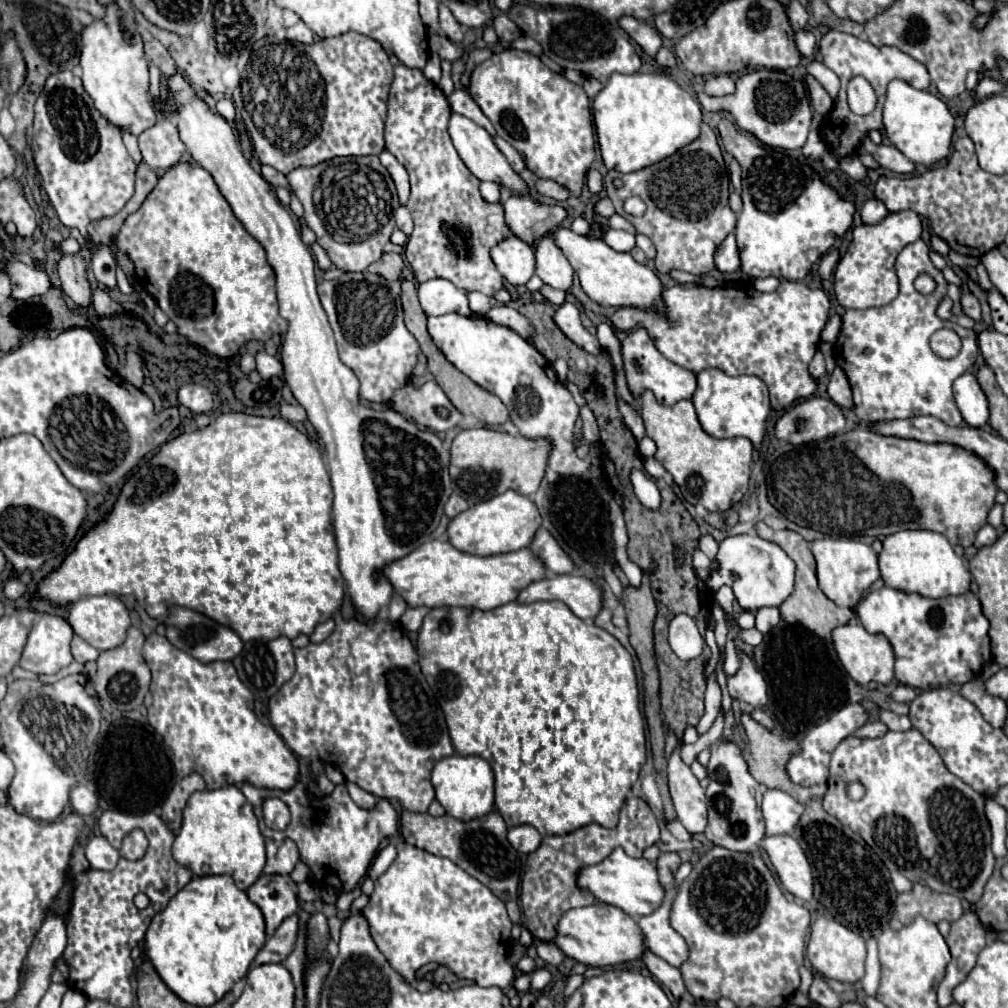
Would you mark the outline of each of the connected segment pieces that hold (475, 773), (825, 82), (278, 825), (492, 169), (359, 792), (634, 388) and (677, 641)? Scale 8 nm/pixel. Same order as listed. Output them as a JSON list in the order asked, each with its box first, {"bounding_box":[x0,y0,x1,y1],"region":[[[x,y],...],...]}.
[{"bounding_box":[431,754,493,820],"region":[[[453,754],[441,758],[431,772],[431,784],[435,788],[435,798],[447,810],[447,814],[459,820],[473,820],[485,816],[493,808],[493,770],[479,756]]]},{"bounding_box":[807,62,839,102],"region":[[[811,62],[807,66],[807,72],[819,80],[819,84],[829,92],[829,96],[833,98],[833,102],[837,100],[837,92],[839,92],[839,78],[821,62]]]},{"bounding_box":[263,798,291,830],"region":[[[279,798],[263,800],[263,818],[265,818],[265,824],[273,830],[285,830],[291,824],[291,812],[287,804]]]},{"bounding_box":[449,112,529,196],"region":[[[453,112],[451,118],[449,118],[449,136],[451,136],[451,142],[453,142],[453,146],[457,148],[461,160],[465,162],[465,166],[467,166],[479,180],[495,180],[495,182],[499,182],[499,184],[507,184],[509,188],[513,188],[513,190],[515,190],[517,194],[521,194],[521,196],[529,196],[527,184],[523,182],[523,178],[521,178],[519,174],[515,174],[515,172],[511,170],[511,166],[507,164],[505,156],[499,152],[499,148],[495,146],[493,138],[487,134],[485,128],[481,128],[481,126],[477,126],[473,120],[469,120],[469,118],[465,118],[465,116]]]},{"bounding_box":[345,782,377,808],"region":[[[345,782],[345,786],[347,786],[347,792],[349,792],[351,800],[353,800],[357,806],[361,806],[361,808],[373,808],[373,806],[375,806],[377,800],[375,800],[373,794],[365,792],[363,788],[359,788],[359,786],[353,784],[353,782]]]},{"bounding_box":[621,328,697,406],"region":[[[637,328],[629,332],[621,344],[621,352],[623,352],[623,362],[625,362],[625,372],[627,372],[627,384],[635,396],[641,396],[641,392],[651,390],[655,398],[659,400],[659,404],[667,404],[667,406],[693,396],[697,388],[697,376],[685,368],[679,368],[675,362],[667,360],[657,350],[655,342],[651,340],[645,328]]]},{"bounding_box":[669,614,703,660],"region":[[[677,614],[669,622],[669,644],[681,660],[691,660],[703,650],[703,636],[695,620],[687,614]]]}]

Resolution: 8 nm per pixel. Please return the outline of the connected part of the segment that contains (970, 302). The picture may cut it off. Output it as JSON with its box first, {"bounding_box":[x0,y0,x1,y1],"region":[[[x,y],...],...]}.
{"bounding_box":[961,292,981,322],"region":[[[963,292],[963,296],[961,296],[961,304],[963,304],[963,312],[965,312],[965,316],[973,318],[975,322],[981,318],[981,306],[979,306],[979,300],[977,300],[971,292]]]}

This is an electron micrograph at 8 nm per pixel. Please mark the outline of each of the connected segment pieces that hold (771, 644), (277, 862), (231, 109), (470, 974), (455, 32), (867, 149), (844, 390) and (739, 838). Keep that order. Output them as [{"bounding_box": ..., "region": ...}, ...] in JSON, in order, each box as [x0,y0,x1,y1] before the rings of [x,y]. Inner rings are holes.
[{"bounding_box":[753,522,907,740],"region":[[[757,522],[755,528],[763,540],[769,540],[769,542],[775,542],[777,546],[781,546],[797,564],[795,590],[779,606],[781,624],[775,630],[771,630],[771,634],[753,650],[753,660],[769,684],[773,714],[775,714],[779,726],[783,728],[783,732],[791,734],[791,738],[795,738],[795,740],[801,740],[811,728],[815,728],[817,724],[827,720],[831,714],[835,714],[839,708],[847,706],[849,702],[871,700],[879,708],[907,714],[907,704],[897,704],[893,698],[889,698],[877,690],[861,688],[841,668],[833,642],[831,642],[831,630],[839,624],[849,622],[853,614],[847,608],[839,608],[833,600],[829,600],[819,590],[817,574],[815,574],[817,564],[811,554],[809,542],[793,530],[775,530],[773,532],[765,522]]]},{"bounding_box":[263,838,299,876],"region":[[[285,838],[281,842],[267,840],[267,864],[263,874],[281,874],[289,876],[291,868],[299,862],[299,852],[293,840]]]},{"bounding_box":[216,100,236,119],"region":[[[221,100],[217,103],[216,111],[225,119],[235,119],[236,108],[230,100]]]},{"bounding_box":[361,842,515,986],"region":[[[401,842],[397,852],[393,864],[377,878],[375,890],[369,896],[367,906],[361,910],[363,918],[369,922],[369,932],[379,952],[387,958],[391,968],[411,986],[415,986],[415,972],[429,962],[447,966],[459,980],[471,980],[479,986],[509,986],[515,978],[513,966],[507,962],[513,924],[505,904],[485,884],[469,876],[449,858],[429,854],[407,842]]]},{"bounding_box":[439,6,463,42],"region":[[[439,6],[439,22],[441,22],[441,30],[445,32],[445,36],[451,42],[461,42],[463,40],[463,28],[461,24],[455,20],[455,16],[451,14],[451,10],[447,6]]]},{"bounding_box":[857,136,915,174],"region":[[[865,136],[861,140],[857,152],[859,154],[871,154],[877,160],[877,164],[881,164],[883,168],[889,168],[889,170],[893,170],[897,174],[909,174],[915,168],[915,164],[911,160],[907,160],[895,146],[875,144],[875,142],[871,142],[869,136]]]},{"bounding_box":[827,366,855,410],"region":[[[839,366],[833,370],[833,374],[831,374],[831,378],[829,378],[827,392],[829,392],[829,398],[831,398],[837,406],[841,406],[841,408],[849,408],[849,410],[855,408],[849,380],[847,380],[845,372],[843,372]]]},{"bounding_box":[707,742,765,854],"region":[[[715,742],[711,744],[711,760],[707,766],[709,786],[707,786],[707,804],[709,804],[709,824],[707,824],[707,840],[717,846],[723,846],[733,852],[759,854],[761,842],[765,838],[765,824],[759,812],[763,784],[759,784],[747,770],[747,762],[743,760],[741,750],[731,742]]]}]

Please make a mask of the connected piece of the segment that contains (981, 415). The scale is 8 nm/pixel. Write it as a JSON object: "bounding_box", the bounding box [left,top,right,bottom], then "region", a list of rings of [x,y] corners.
{"bounding_box":[953,372,989,428],"region":[[[965,372],[953,382],[953,392],[955,392],[955,402],[963,414],[963,420],[973,426],[981,428],[987,424],[989,410],[987,410],[987,398],[975,378],[973,372]]]}

